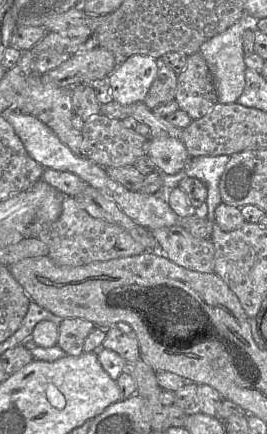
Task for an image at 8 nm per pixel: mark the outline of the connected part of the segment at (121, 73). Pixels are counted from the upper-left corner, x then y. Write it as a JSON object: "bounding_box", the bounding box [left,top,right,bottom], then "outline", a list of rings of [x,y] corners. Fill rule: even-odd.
{"bounding_box":[106,55,158,105],"outline":[[[143,55],[121,58],[106,78],[113,101],[121,105],[143,102],[158,72],[158,60]]]}

